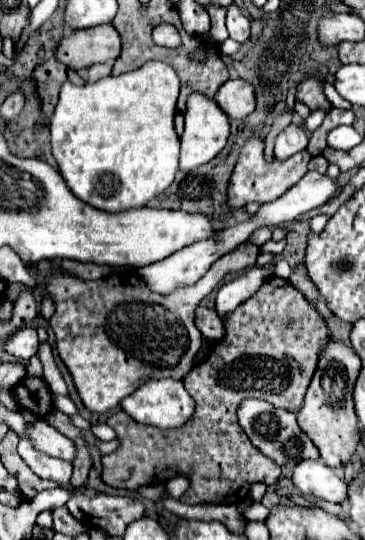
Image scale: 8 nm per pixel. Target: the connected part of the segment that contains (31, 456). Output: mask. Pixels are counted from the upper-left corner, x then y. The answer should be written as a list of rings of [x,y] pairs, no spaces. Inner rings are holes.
[[[24,438],[18,444],[18,454],[24,458],[24,462],[40,476],[46,480],[54,480],[62,490],[76,490],[70,484],[72,478],[72,464],[70,462],[62,462],[58,458],[50,458],[42,452],[36,452],[30,442],[26,442]]]

